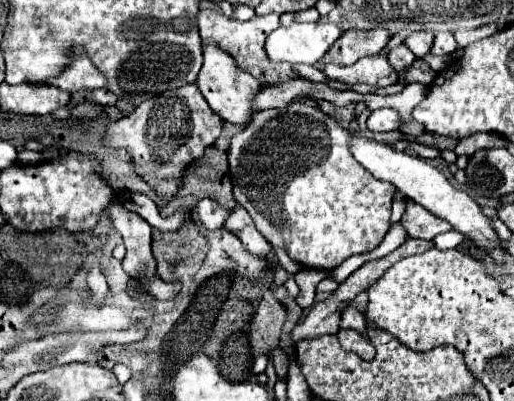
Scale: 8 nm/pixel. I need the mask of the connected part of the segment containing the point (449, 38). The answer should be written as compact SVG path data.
M437 32L433 40L431 54L453 54L457 50L457 42L451 32Z

